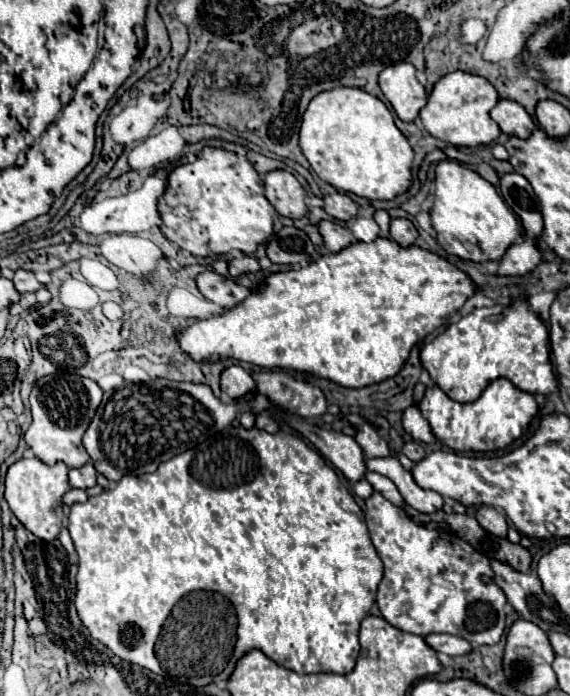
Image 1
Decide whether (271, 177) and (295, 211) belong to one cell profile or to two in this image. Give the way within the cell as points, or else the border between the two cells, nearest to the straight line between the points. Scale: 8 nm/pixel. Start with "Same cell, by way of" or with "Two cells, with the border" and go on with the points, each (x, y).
Same cell, by way of (284, 195)

